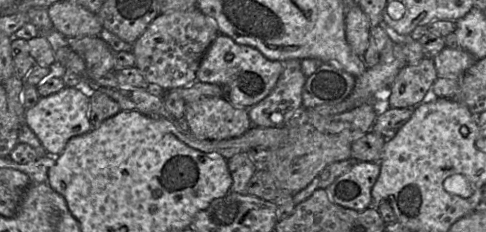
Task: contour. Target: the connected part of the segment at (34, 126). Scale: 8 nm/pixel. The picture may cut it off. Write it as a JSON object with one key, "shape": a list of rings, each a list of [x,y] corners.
{"shape":[[[65,86],[54,94],[41,97],[36,105],[26,109],[24,123],[37,136],[46,153],[56,157],[62,153],[69,139],[92,129],[89,119],[89,92],[84,88]]]}

